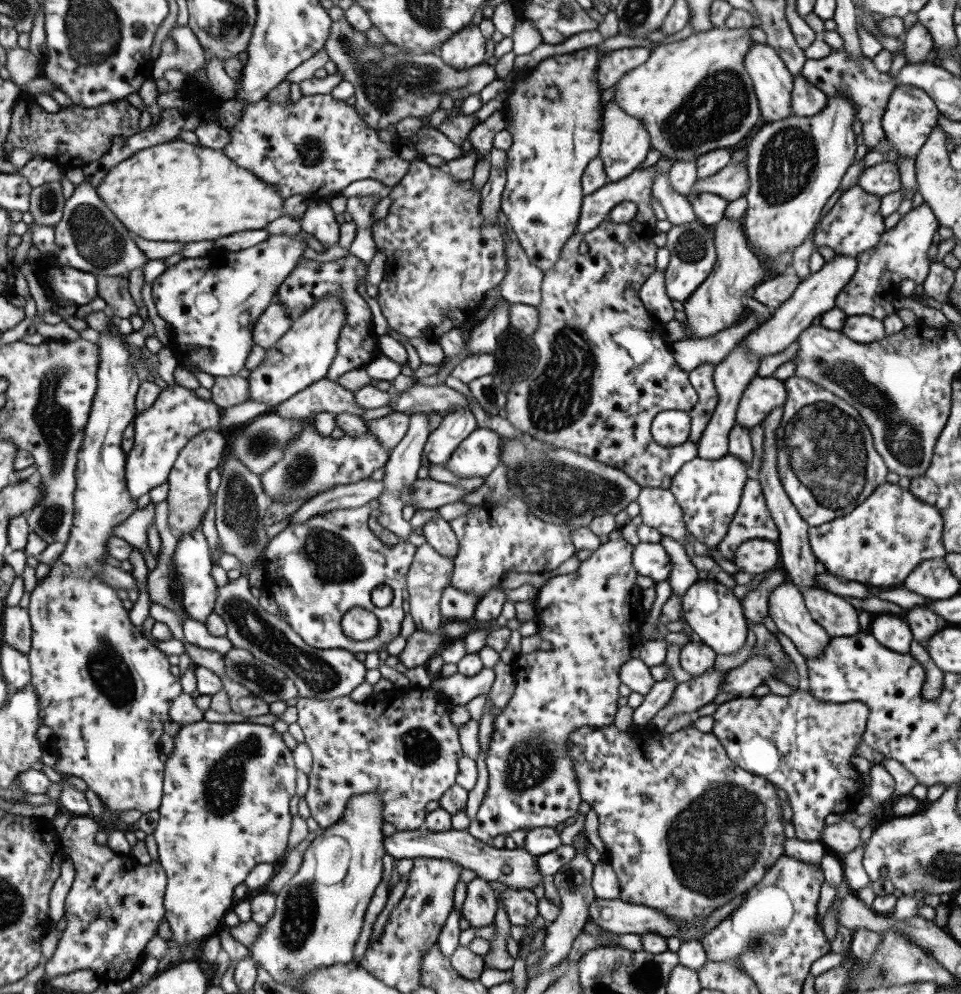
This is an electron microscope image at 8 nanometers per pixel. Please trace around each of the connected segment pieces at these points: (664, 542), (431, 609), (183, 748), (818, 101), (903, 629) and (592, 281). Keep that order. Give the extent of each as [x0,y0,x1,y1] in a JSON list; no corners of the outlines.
[[658,536,697,597],[405,542,453,633],[153,719,296,973],[791,74,827,117],[868,614,912,654],[504,218,698,489]]

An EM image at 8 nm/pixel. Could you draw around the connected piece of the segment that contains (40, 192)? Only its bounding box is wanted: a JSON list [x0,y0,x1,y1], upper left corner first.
[28,181,65,226]

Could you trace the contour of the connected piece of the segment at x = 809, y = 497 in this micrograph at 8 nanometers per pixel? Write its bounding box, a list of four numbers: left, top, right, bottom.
[776,375,888,526]

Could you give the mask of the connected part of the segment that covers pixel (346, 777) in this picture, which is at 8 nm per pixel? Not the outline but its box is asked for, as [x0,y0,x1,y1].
[293,688,462,831]

